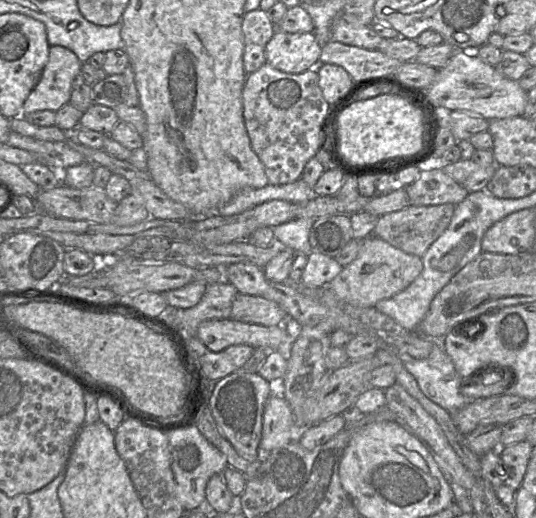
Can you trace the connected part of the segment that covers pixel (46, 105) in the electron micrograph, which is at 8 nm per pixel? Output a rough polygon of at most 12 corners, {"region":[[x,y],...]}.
{"region":[[50,46],[38,83],[20,117],[68,104],[82,62]]}

